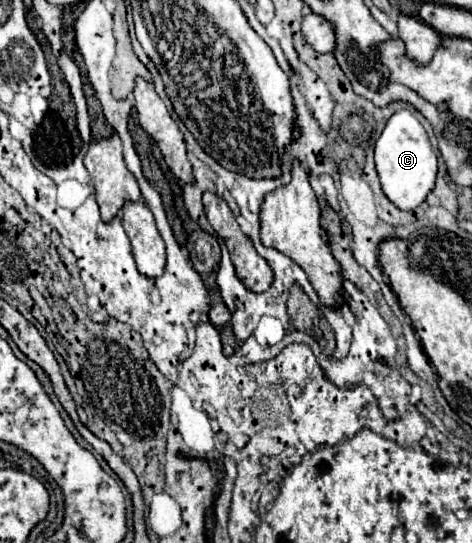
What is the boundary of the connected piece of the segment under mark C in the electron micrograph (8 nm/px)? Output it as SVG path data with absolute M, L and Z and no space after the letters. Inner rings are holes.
M399 110L387 120L387 126L375 144L375 164L385 196L399 210L415 210L435 186L437 156L433 154L425 128L409 110Z

